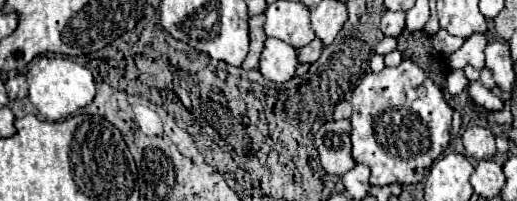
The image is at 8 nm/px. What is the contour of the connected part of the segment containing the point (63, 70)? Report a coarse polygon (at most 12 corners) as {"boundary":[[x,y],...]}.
{"boundary":[[45,55],[27,67],[29,101],[49,121],[91,103],[91,71]]}

